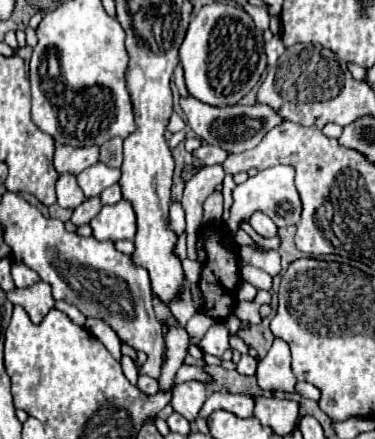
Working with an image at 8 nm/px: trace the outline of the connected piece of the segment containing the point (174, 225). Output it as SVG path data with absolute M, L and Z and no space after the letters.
M173 203L173 205L171 205L167 225L169 225L169 229L171 229L175 235L181 235L181 233L185 231L185 213L183 213L181 203Z

